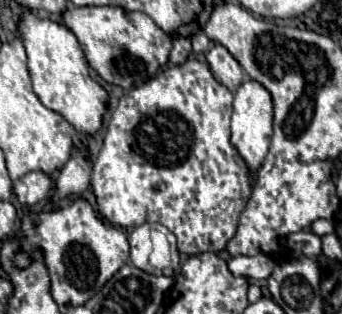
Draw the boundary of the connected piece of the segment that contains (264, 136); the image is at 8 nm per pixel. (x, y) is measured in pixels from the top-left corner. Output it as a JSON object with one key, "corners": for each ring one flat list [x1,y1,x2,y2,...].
{"corners":[[243,81,241,87,235,93,235,101,233,101,233,117,231,117,231,145,239,151,241,159,245,161,247,169,251,175,257,173,257,169,261,167,267,151,269,151,269,143,271,143,271,123,273,123,273,103,271,103,271,95,263,85,257,85,257,81]]}

